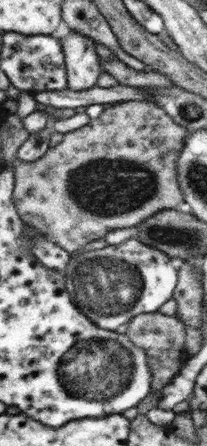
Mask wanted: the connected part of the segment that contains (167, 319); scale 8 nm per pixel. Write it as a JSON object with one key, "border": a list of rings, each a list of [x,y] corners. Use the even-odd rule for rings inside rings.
{"border":[[[154,312],[134,316],[132,322],[126,324],[122,331],[126,333],[126,336],[129,336],[129,339],[135,345],[145,349],[148,353],[153,371],[152,391],[160,394],[158,398],[161,398],[162,389],[177,376],[182,366],[185,366],[186,360],[188,360],[188,354],[184,346],[186,340],[185,325],[178,316],[168,316]]]}

